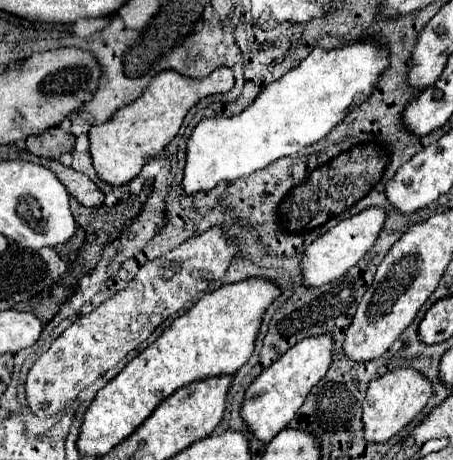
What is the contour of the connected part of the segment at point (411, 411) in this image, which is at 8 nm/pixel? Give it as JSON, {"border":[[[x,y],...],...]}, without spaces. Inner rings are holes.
{"border":[[[411,367],[393,369],[387,375],[371,381],[369,389],[367,389],[365,403],[363,403],[365,439],[375,441],[375,443],[389,441],[395,433],[405,429],[415,419],[415,415],[427,405],[431,395],[433,395],[431,381],[423,373],[419,373]]]}

